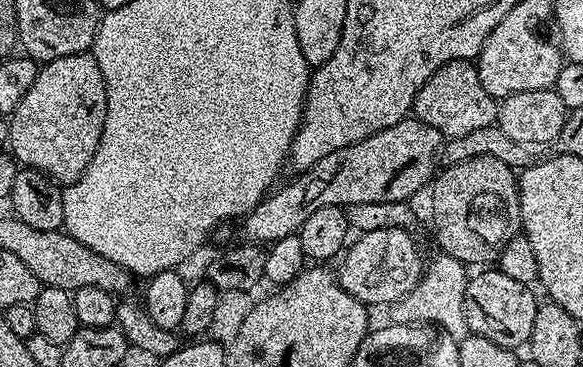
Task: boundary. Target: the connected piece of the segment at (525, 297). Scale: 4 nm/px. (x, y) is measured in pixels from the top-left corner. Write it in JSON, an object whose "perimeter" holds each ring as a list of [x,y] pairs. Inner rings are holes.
{"perimeter":[[[479,270],[467,281],[463,313],[467,319],[468,329],[474,335],[489,338],[489,342],[497,342],[497,346],[519,350],[526,345],[533,334],[533,321],[537,318],[540,301],[535,300],[528,285],[517,282],[517,278],[509,278],[509,274],[498,270]]]}

